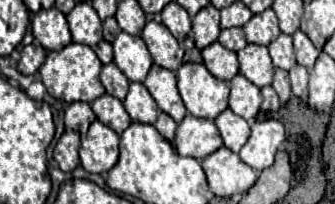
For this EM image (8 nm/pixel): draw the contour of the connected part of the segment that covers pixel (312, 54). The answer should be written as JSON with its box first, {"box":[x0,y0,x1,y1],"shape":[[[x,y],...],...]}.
{"box":[293,30,319,68],"shape":[[[297,30],[293,34],[293,44],[295,44],[295,56],[297,56],[297,62],[305,68],[311,68],[319,56],[319,50],[313,46],[313,42],[309,40],[309,36],[301,30]]]}

